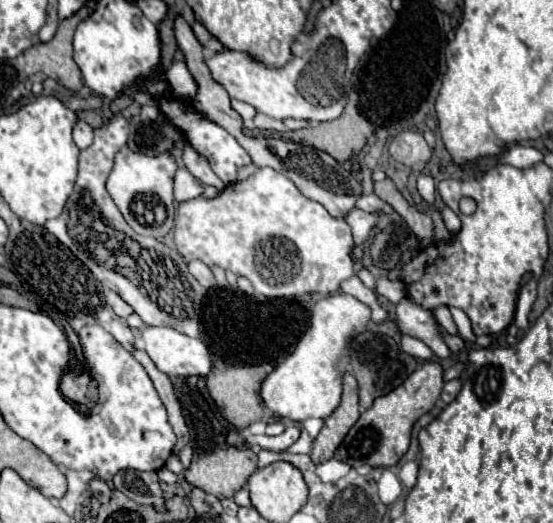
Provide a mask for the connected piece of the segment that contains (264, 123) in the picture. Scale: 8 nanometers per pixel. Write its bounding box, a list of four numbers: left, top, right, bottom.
[254,113,310,131]

